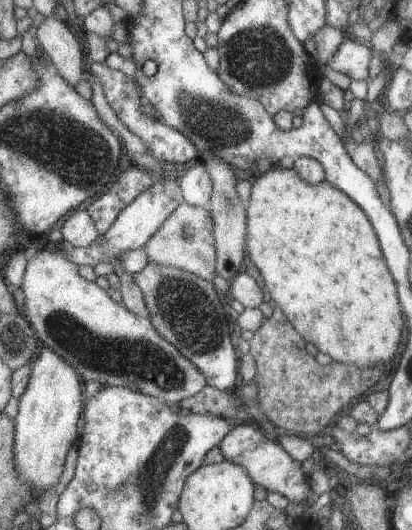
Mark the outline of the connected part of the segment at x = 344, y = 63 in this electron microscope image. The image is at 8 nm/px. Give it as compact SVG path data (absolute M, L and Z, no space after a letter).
M346 33L343 42L339 44L339 50L335 50L335 56L326 66L346 74L352 80L366 81L369 78L369 62L374 55L370 45L363 44Z

